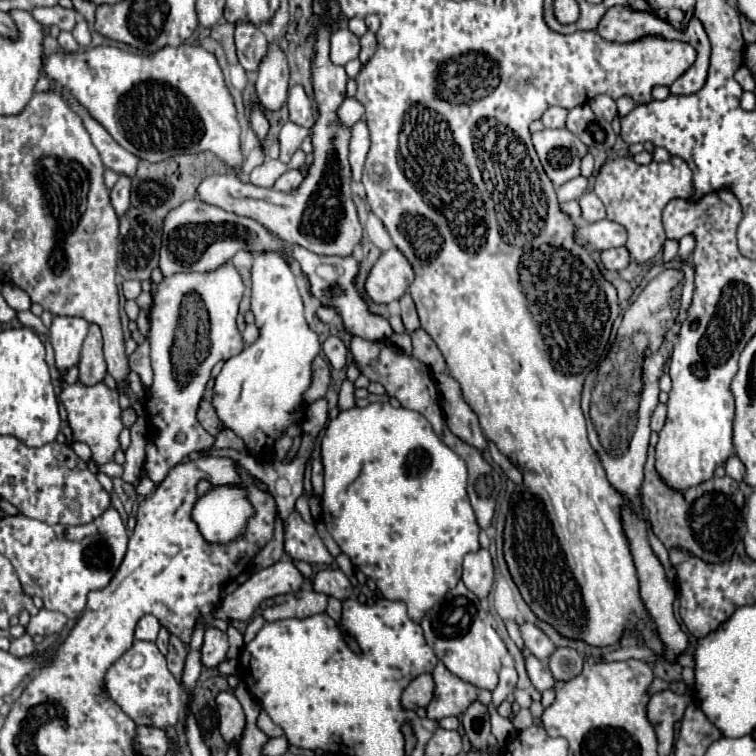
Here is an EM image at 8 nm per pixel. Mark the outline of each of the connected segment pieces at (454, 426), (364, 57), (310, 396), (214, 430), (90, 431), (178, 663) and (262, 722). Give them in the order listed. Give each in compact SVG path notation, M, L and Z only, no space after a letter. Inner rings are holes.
M438 375L436 381L438 381L438 389L444 397L442 399L442 409L444 409L444 417L446 417L446 423L450 427L450 431L458 439L462 439L468 445L476 447L478 451L484 451L486 439L484 439L482 429L478 425L478 417L466 405L466 401L462 399L460 385L448 375Z
M368 31L366 35L362 35L360 37L360 45L362 45L362 49L360 49L360 57L358 59L362 63L366 63L374 55L374 51L376 51L376 37L374 37L374 33Z
M316 357L314 359L314 377L312 377L312 385L310 389L304 393L304 401L308 405L312 405L314 401L322 399L328 391L330 385L330 365L324 357Z
M204 399L204 401L200 403L200 407L198 407L198 421L200 421L200 425L202 425L212 437L216 437L216 435L222 431L222 423L220 423L220 419L216 417L214 407L212 407L212 403L210 403L208 399Z
M60 373L62 381L62 393L58 395L60 403L66 409L68 425L72 429L74 441L82 441L92 449L92 461L94 463L108 463L114 459L114 451L118 449L118 435L124 429L122 425L122 409L118 405L118 391L108 389L104 381L98 385L82 385L76 381L74 385L66 383L66 373Z
M174 635L170 637L166 661L168 661L170 673L172 673L172 675L176 677L176 681L182 685L182 669L184 669L184 661L186 661L186 645L184 645L178 637L174 637Z
M262 709L260 715L258 715L258 727L260 727L268 737L282 737L282 735L284 735L282 729L270 721L270 717L268 717L268 713L266 713L264 709Z

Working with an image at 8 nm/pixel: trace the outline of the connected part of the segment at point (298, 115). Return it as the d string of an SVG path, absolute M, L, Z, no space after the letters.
M294 85L288 93L288 111L290 111L290 121L294 121L300 127L310 129L314 125L314 109L312 101L306 97L302 85Z

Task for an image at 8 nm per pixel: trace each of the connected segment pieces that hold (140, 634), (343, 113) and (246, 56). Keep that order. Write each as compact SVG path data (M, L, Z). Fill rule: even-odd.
M144 615L138 625L136 625L136 639L140 641L156 641L158 637L158 629L160 629L160 623L154 615Z
M346 97L346 101L338 109L338 117L346 127L352 127L362 117L362 113L364 113L364 105L356 97Z
M238 23L236 25L236 49L238 61L248 71L254 73L268 51L268 41L252 23Z

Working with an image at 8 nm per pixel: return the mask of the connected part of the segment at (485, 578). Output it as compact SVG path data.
M480 549L476 553L468 553L464 559L464 585L480 599L488 597L494 581L494 567L488 549Z

